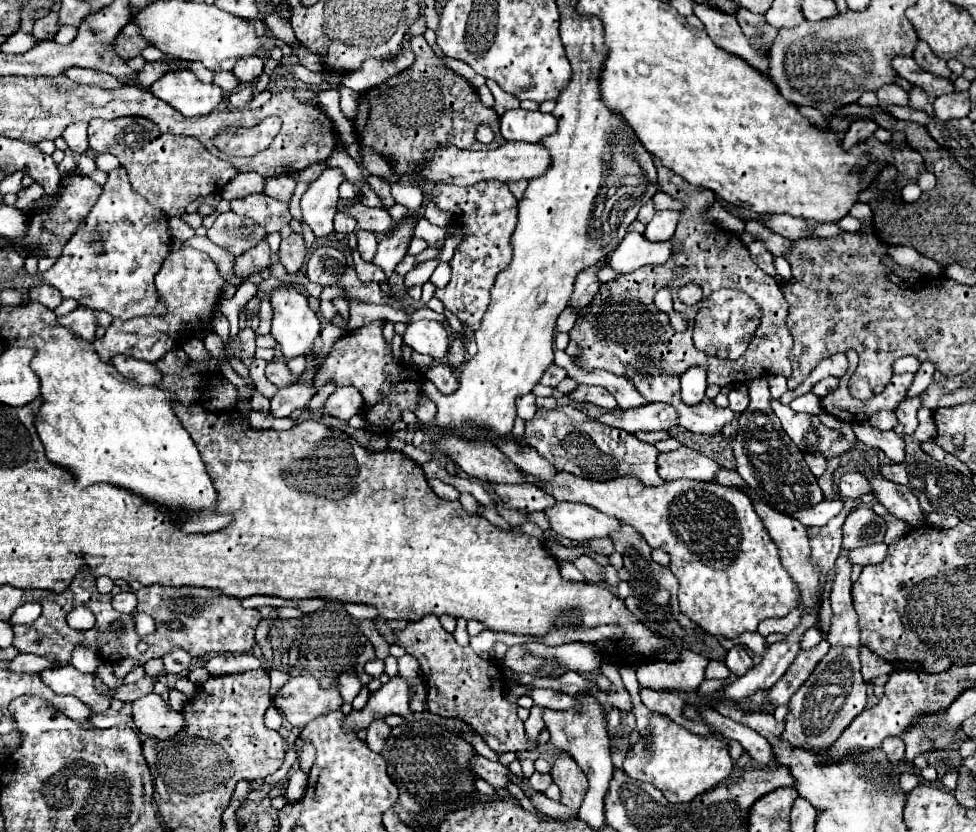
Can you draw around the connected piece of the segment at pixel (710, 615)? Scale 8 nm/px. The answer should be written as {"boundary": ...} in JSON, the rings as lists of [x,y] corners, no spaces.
{"boundary":[[[558,472],[548,482],[532,478],[528,474],[524,474],[524,478],[530,484],[536,484],[542,490],[546,490],[556,500],[582,502],[608,516],[628,522],[644,536],[644,540],[650,546],[666,550],[672,558],[670,570],[680,584],[678,590],[680,610],[712,636],[736,638],[742,632],[756,632],[756,626],[762,620],[782,618],[788,615],[790,610],[801,606],[796,584],[780,562],[778,546],[764,528],[760,516],[756,514],[752,500],[740,490],[728,490],[726,486],[716,486],[714,482],[700,482],[700,480],[670,480],[662,482],[660,486],[644,486],[634,476],[620,476],[608,482],[598,482],[568,472]]]}

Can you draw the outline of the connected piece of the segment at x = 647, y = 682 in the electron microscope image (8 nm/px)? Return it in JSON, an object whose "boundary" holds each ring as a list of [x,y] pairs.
{"boundary":[[[680,650],[680,656],[676,662],[650,662],[636,668],[638,682],[642,688],[652,690],[682,690],[682,692],[694,692],[698,690],[704,670],[708,666],[708,656],[692,652],[692,650]]]}

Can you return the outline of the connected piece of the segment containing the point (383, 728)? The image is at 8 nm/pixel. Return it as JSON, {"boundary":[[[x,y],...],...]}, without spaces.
{"boundary":[[[376,720],[376,722],[372,722],[372,724],[368,726],[366,732],[368,732],[368,740],[366,740],[368,748],[370,748],[372,752],[380,754],[380,752],[384,750],[384,744],[386,744],[388,736],[390,736],[390,726],[388,726],[384,720]]]}

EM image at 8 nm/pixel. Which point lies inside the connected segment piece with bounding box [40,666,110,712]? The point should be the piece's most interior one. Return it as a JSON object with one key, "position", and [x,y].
{"position":[62,679]}

